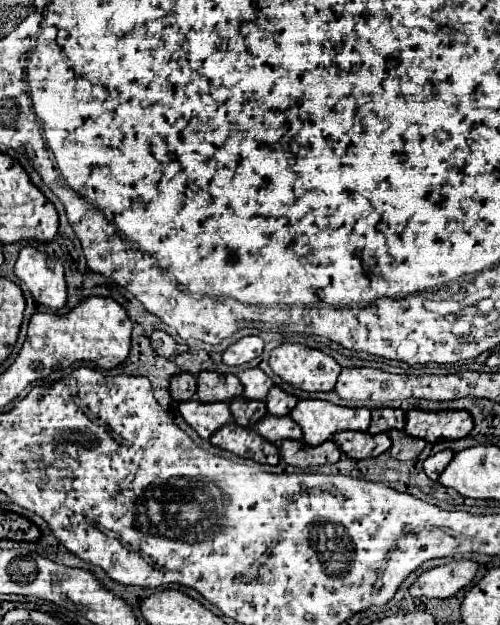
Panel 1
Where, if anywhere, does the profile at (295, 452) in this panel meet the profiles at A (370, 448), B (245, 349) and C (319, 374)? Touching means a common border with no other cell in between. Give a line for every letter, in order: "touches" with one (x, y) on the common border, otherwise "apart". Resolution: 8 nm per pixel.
A: touches (337, 445)
B: apart
C: apart

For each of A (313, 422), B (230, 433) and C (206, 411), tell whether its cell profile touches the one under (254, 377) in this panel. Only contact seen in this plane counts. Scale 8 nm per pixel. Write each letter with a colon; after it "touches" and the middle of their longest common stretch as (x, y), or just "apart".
A: apart
B: apart
C: apart

